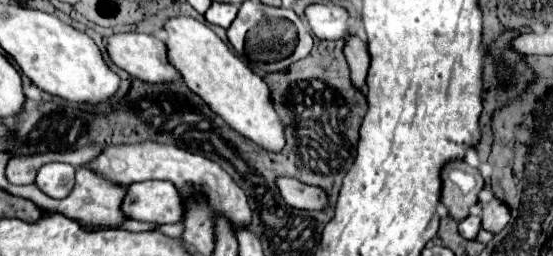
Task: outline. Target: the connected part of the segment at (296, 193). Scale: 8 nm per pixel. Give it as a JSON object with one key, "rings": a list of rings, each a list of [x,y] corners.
{"rings":[[[277,178],[277,186],[289,206],[303,210],[323,210],[329,204],[329,194],[323,188],[301,184],[293,178]]]}

